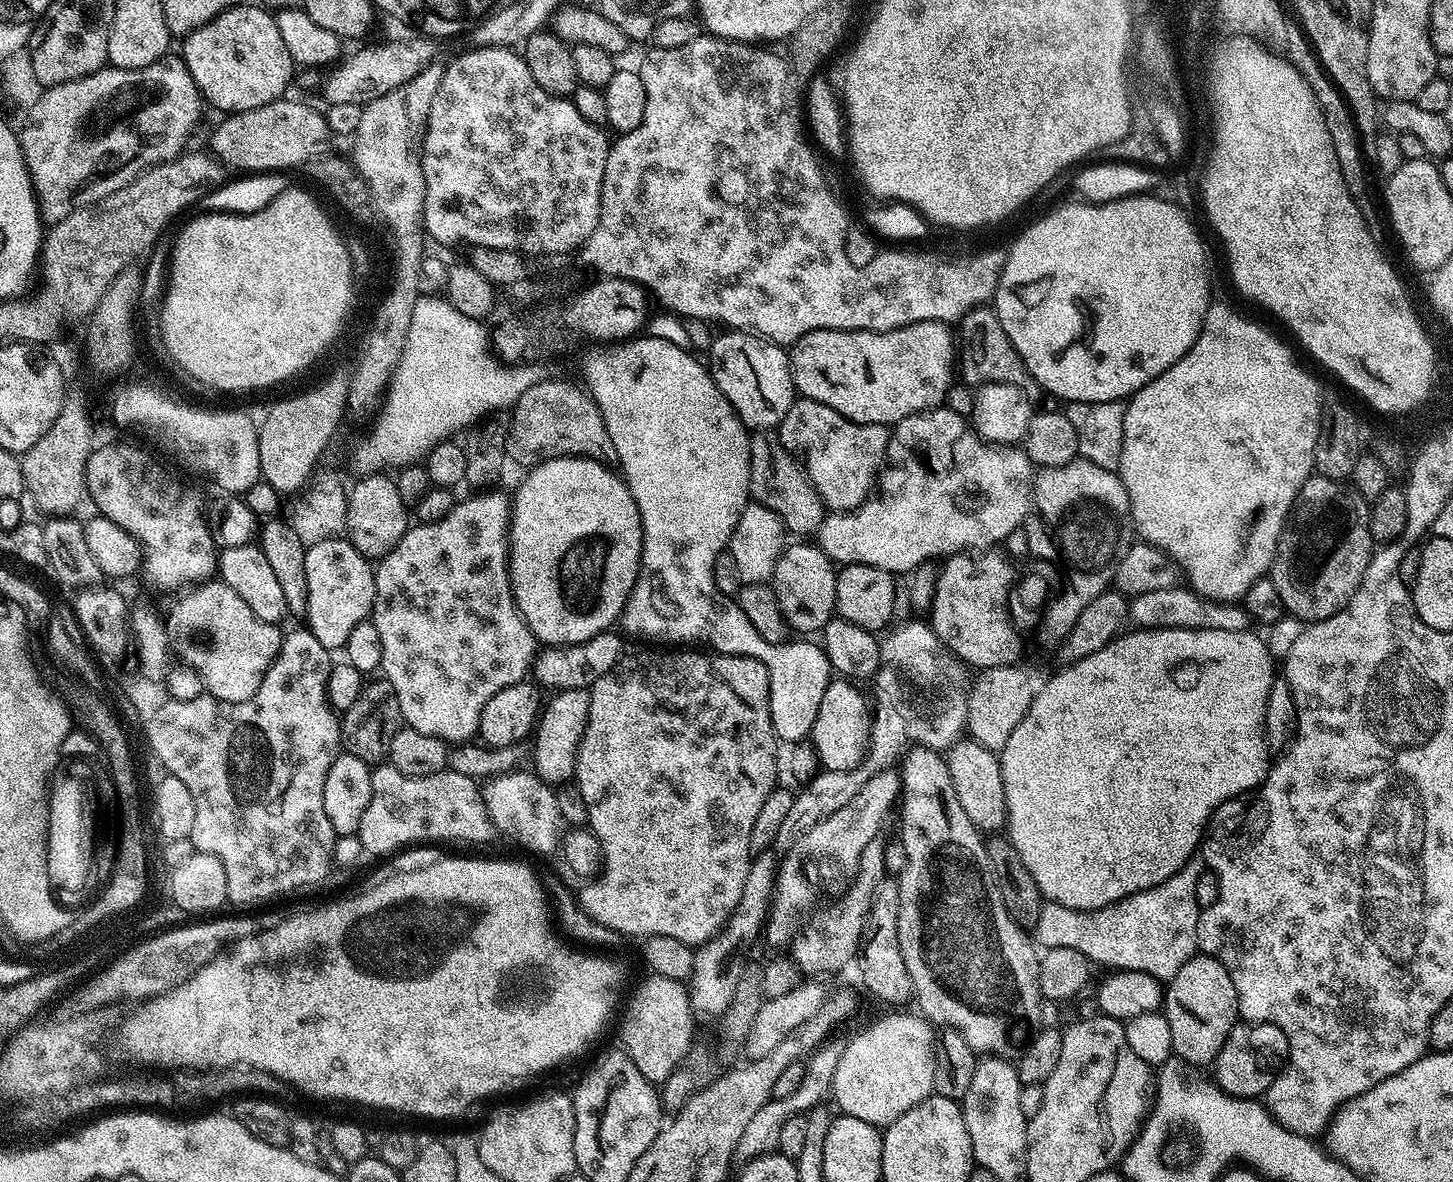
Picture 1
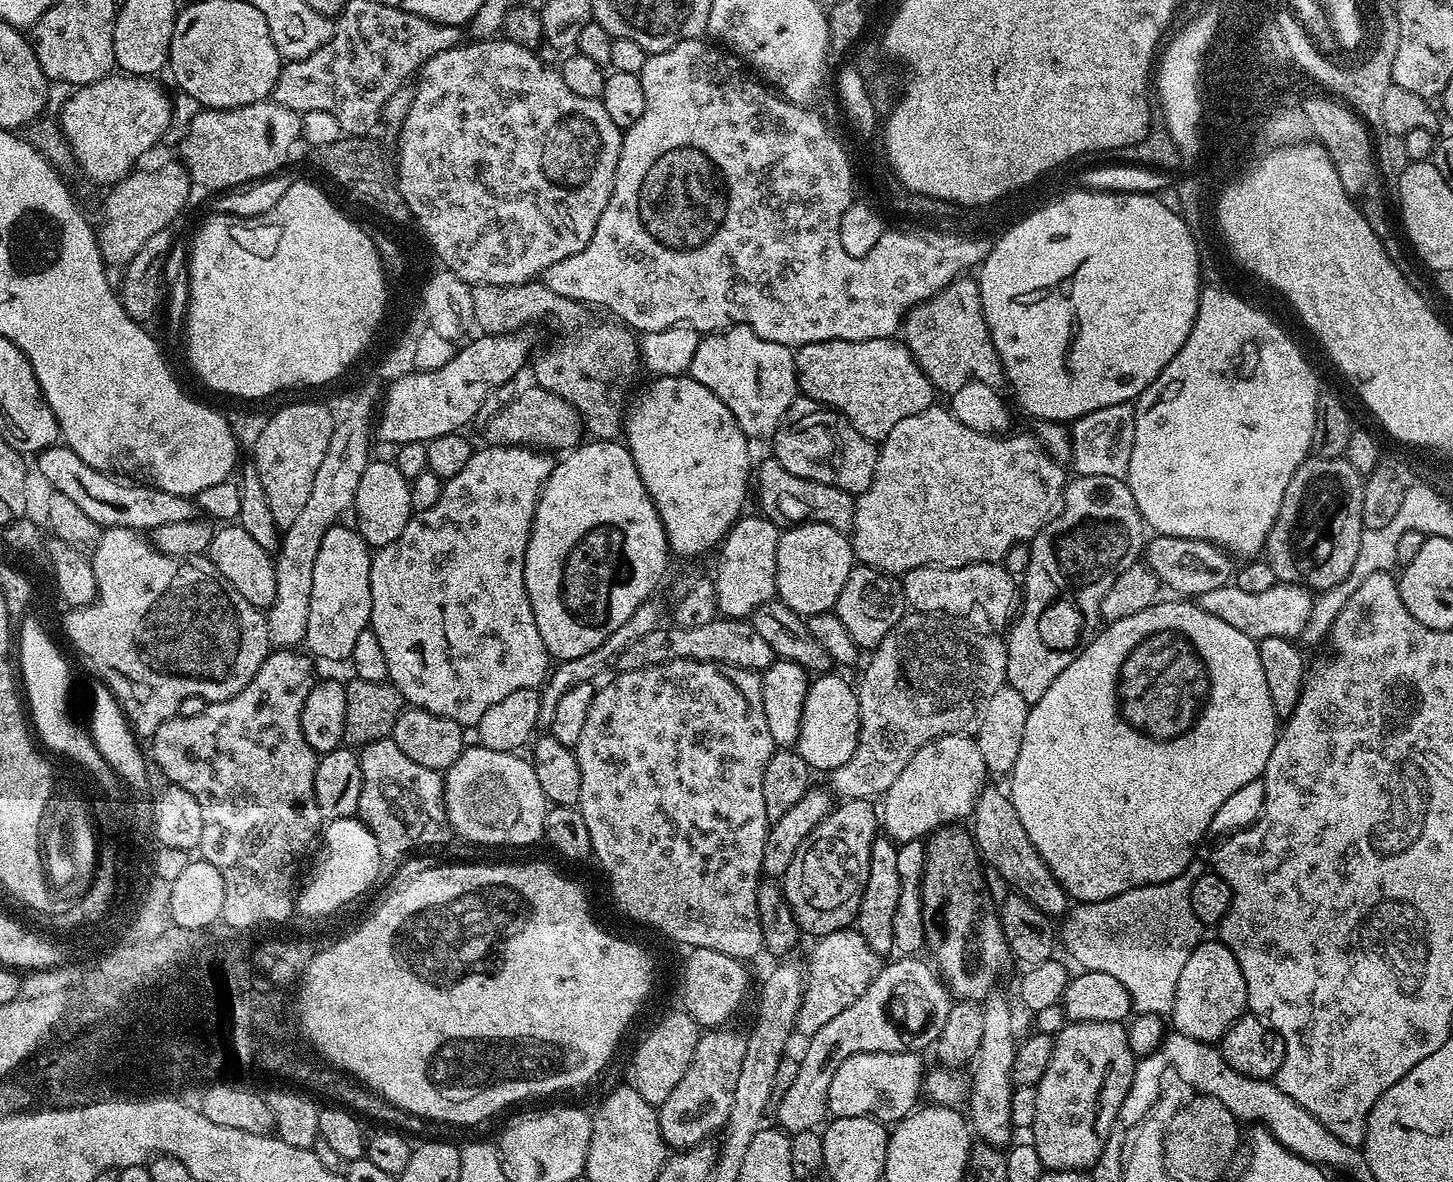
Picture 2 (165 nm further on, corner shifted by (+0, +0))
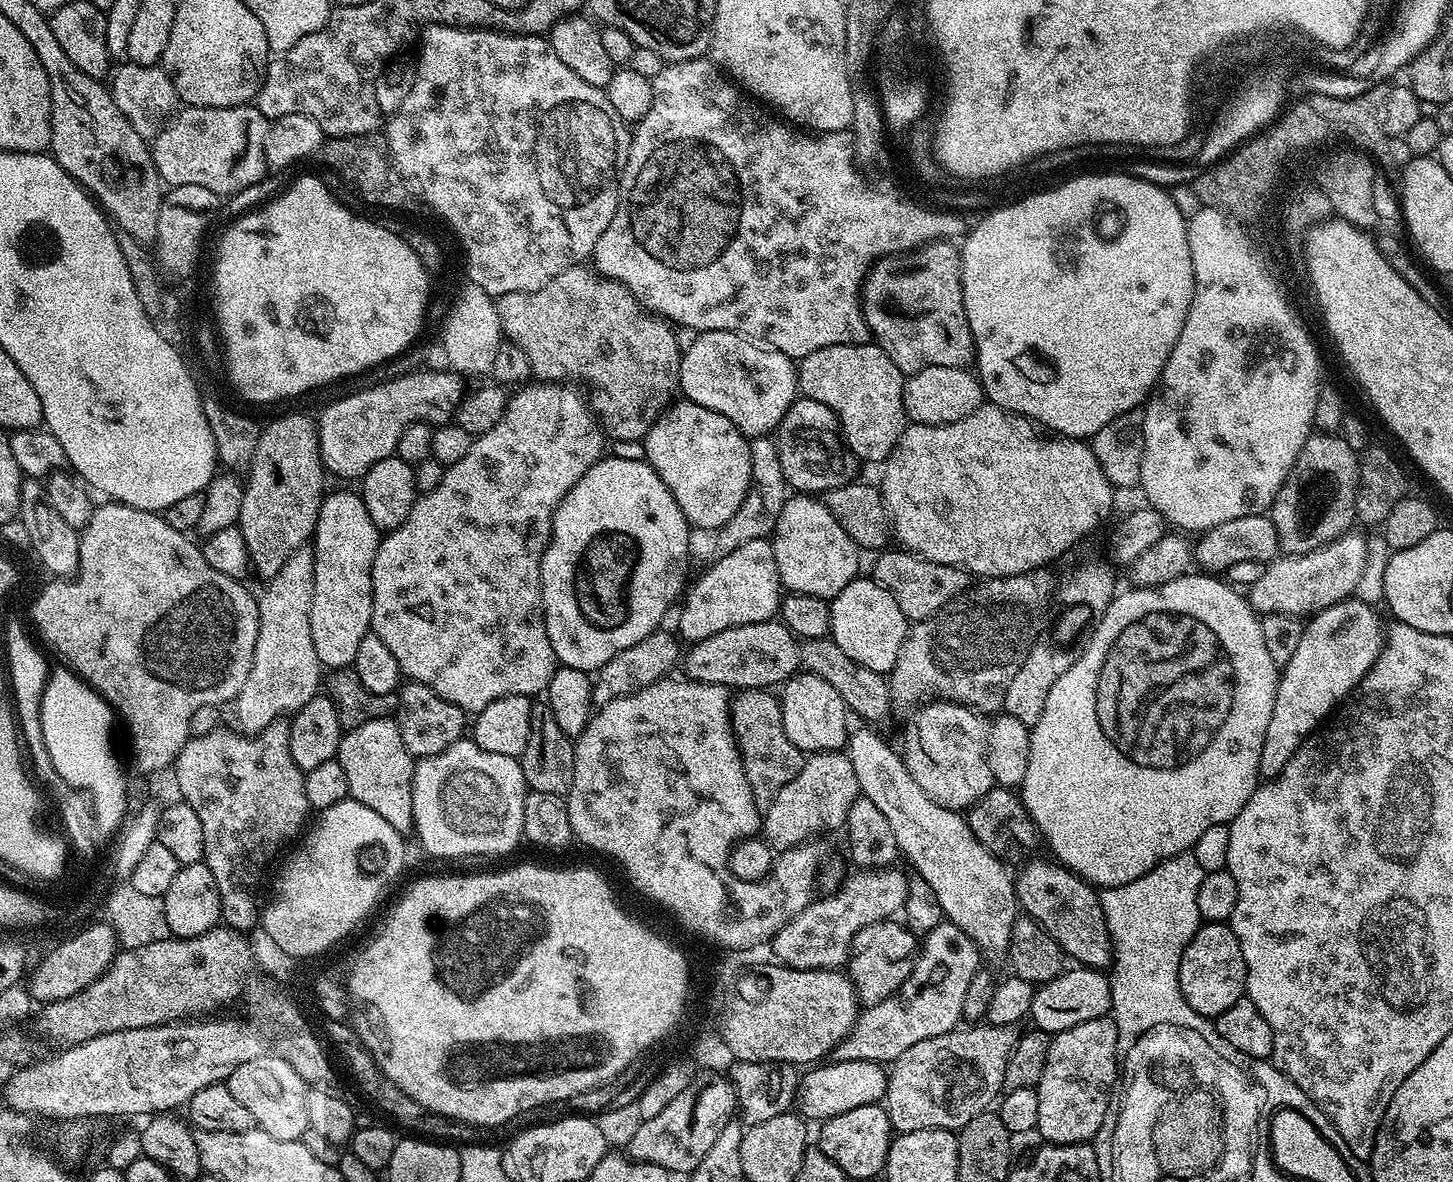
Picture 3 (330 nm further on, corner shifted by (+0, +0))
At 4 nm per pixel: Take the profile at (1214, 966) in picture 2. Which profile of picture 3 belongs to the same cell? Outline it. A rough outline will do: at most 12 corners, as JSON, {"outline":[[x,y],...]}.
{"outline":[[1201,923],[1182,950],[1190,1010],[1245,999],[1246,962],[1227,923]]}

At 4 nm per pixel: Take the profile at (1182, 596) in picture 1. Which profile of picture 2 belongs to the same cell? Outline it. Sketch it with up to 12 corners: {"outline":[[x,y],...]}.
{"outline":[[1229,582],[1203,612],[1257,642],[1298,638],[1314,596],[1283,582],[1250,594]]}

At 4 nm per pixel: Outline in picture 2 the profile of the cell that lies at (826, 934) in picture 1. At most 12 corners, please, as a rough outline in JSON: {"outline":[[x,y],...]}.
{"outline":[[968,734],[926,742],[882,797],[882,832],[923,841],[976,809]]}

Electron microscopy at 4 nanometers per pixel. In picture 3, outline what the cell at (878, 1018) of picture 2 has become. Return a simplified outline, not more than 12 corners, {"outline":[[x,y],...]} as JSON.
{"outline":[[947,922],[833,1048],[884,1066],[957,1031],[982,957]]}

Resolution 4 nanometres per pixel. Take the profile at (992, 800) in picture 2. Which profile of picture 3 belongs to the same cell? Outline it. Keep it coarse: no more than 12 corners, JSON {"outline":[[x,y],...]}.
{"outline":[[1067,866],[1015,873],[1017,905],[1065,957],[1113,963],[1097,889]]}

